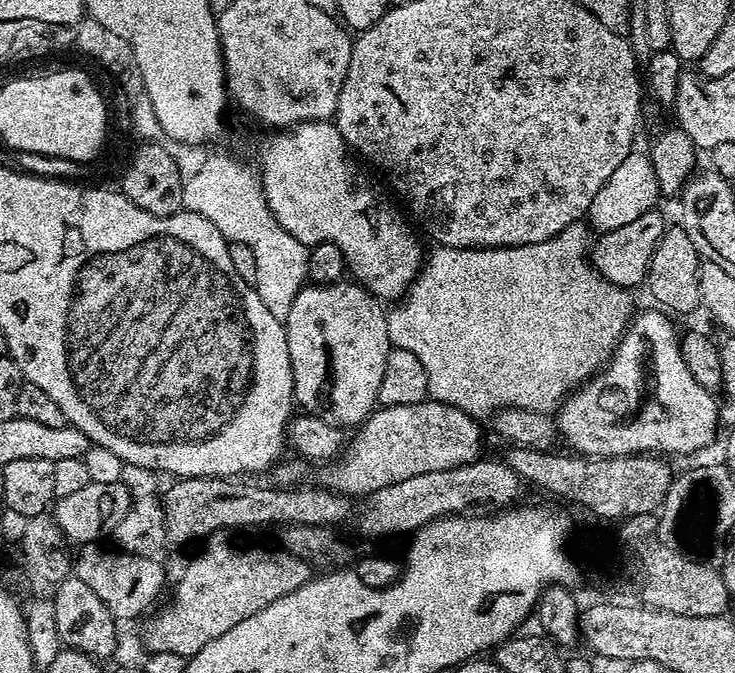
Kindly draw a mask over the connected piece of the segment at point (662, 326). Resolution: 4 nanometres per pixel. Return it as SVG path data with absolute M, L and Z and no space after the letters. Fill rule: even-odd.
M655 311L633 315L606 366L559 401L554 425L559 439L565 440L573 453L589 458L656 453L672 457L688 456L711 446L718 429L717 397L694 382L680 353L681 337L676 336L675 326L663 311Z

